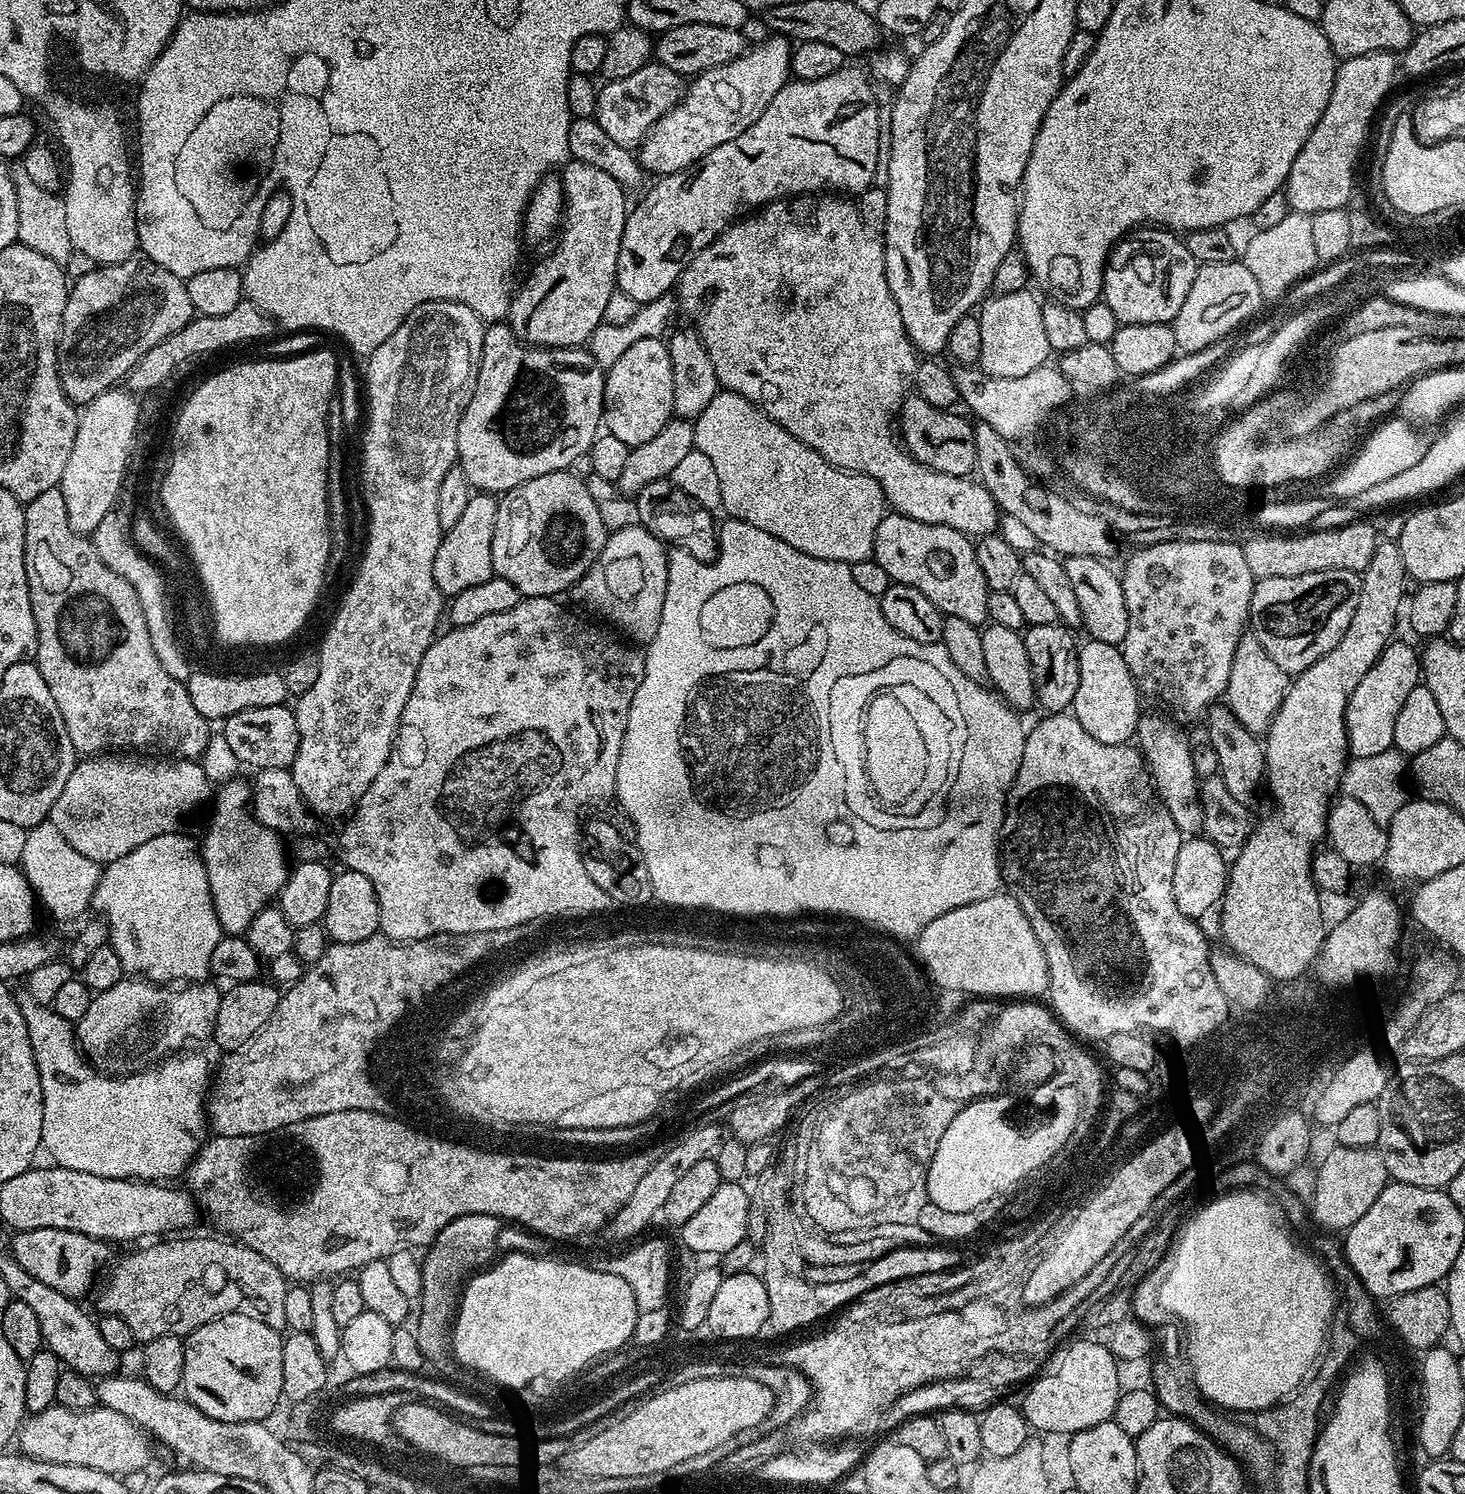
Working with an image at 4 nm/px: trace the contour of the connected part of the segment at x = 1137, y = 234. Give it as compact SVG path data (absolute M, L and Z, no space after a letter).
M1141 226L1129 232L1108 255L1108 265L1104 268L1103 303L1114 310L1121 324L1171 324L1178 310L1182 310L1182 302L1186 302L1190 286L1194 286L1197 267L1194 254L1186 250L1177 233L1159 226Z

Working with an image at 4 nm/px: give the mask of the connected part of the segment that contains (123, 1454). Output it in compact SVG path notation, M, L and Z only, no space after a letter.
M55 1403L51 1408L31 1413L20 1425L18 1433L19 1451L23 1455L42 1462L58 1462L66 1466L90 1466L94 1470L102 1470L111 1476L128 1478L131 1472L140 1472L148 1464L152 1456L152 1448L148 1445L149 1437L143 1428L139 1428L130 1418L122 1418L118 1410L110 1410L103 1406L86 1410L70 1410Z

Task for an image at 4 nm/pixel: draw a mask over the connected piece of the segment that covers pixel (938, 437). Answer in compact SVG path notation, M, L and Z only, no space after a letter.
M910 394L904 399L898 417L898 436L904 449L930 470L951 476L968 476L976 467L976 434L973 421L967 415L959 416L958 413L930 406L926 398Z

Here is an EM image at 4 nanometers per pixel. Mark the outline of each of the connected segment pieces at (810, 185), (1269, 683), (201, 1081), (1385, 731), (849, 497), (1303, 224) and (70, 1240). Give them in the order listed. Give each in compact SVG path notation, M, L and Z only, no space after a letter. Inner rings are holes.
M845 66L834 74L826 74L826 78L814 78L813 80L789 79L788 83L782 86L782 90L778 90L778 94L774 94L770 106L766 106L766 110L762 110L762 118L758 118L758 122L754 122L754 126L750 126L750 130L742 130L742 134L738 134L738 138L730 138L730 142L722 142L722 146L714 146L714 150L710 150L710 154L703 156L696 164L691 164L690 167L678 170L669 176L659 177L655 181L656 185L637 204L634 204L626 218L626 226L622 230L622 246L618 250L617 289L628 295L637 306L652 303L653 300L671 293L675 289L685 266L707 244L714 242L714 238L718 238L718 234L724 231L729 224L737 218L743 217L749 210L759 209L774 200L783 200L789 196L824 193L852 194L848 192L859 194L873 187L874 166L880 164L878 162L878 142L882 135L882 120L880 124L880 108L876 105L876 96L872 93L871 86L868 85L869 77L865 76L858 69Z
M1245 631L1244 636L1238 638L1238 646L1234 649L1234 662L1230 662L1230 682L1223 695L1234 718L1242 722L1247 732L1267 733L1278 706L1282 706L1282 698L1288 692L1289 683L1289 673L1284 672L1282 666L1270 658L1270 654L1266 654L1266 646L1258 642L1255 632Z
M27 994L19 997L22 1018L26 1018L26 1030L30 1034L30 1046L34 1050L34 1058L38 1062L38 1074L42 1078L42 1102L44 1113L42 1114L42 1148L52 1155L51 1163L61 1168L70 1170L82 1170L86 1174L98 1174L102 1178L118 1178L119 1180L143 1180L145 1182L168 1182L171 1176L176 1176L185 1171L195 1157L199 1154L196 1146L204 1147L210 1136L210 1120L206 1115L206 1101L210 1095L210 1068L200 1056L195 1056L192 1050L184 1050L179 1054L173 1054L145 1068L143 1072L124 1074L117 1078L112 1074L101 1074L86 1059L76 1042L73 1021L62 1018L50 1006L35 1004Z
M1399 638L1393 639L1382 654L1362 674L1362 682L1354 686L1354 694L1348 696L1344 711L1344 732L1348 735L1348 750L1355 758L1371 758L1374 754L1389 751L1394 745L1394 722L1416 685L1421 683L1420 652Z
M710 402L706 410L694 421L694 448L695 451L706 454L706 458L710 458L710 463L714 466L714 471L718 473L718 482L722 489L722 502L720 508L728 511L727 515L733 520L741 520L750 526L758 526L758 530L766 530L766 534L770 534L774 538L778 538L782 542L786 542L786 546L794 546L794 550L798 550L802 554L810 554L810 558L822 558L830 562L842 562L843 564L853 564L854 562L862 562L872 556L874 550L874 534L878 530L878 522L882 522L882 518L886 514L886 501L884 499L884 491L882 486L878 486L874 478L863 476L857 472L843 472L840 468L835 468L830 462L826 462L826 458L822 458L822 454L818 454L810 446L806 446L806 442L801 440L794 442L794 434L790 434L785 429L778 430L778 427L770 426L772 417L767 412L758 414L760 407L756 404L747 402Z
M1289 211L1288 216L1268 230L1257 231L1252 241L1242 248L1242 263L1250 274L1258 281L1261 297L1265 301L1280 300L1287 297L1288 292L1300 280L1306 279L1316 272L1318 261L1314 254L1312 241L1311 215Z
M42 1230L17 1231L11 1237L12 1257L38 1282L46 1282L58 1294L66 1294L73 1298L81 1298L92 1288L96 1275L103 1273L113 1259L109 1241L90 1238L86 1234L78 1234L74 1230ZM108 1259L109 1264L108 1264ZM105 1267L105 1268L104 1268ZM104 1268L104 1269L103 1269Z

